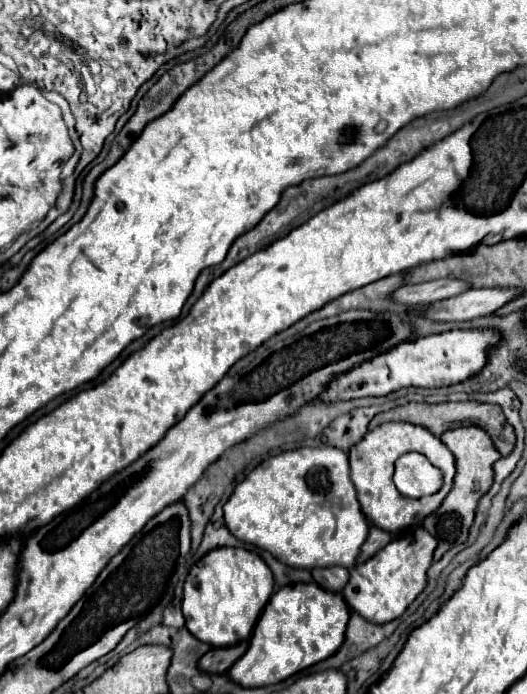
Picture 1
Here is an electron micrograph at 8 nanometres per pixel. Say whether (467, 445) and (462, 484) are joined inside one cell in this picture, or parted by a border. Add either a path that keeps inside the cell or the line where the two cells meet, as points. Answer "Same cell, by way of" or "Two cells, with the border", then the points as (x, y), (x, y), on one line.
Same cell, by way of (472, 464)

